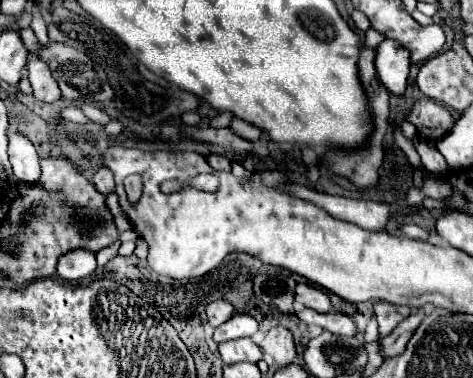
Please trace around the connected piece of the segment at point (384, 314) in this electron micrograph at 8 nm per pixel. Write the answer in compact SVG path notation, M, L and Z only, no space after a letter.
M378 302L374 306L374 314L380 326L380 338L388 336L412 310L408 306L396 306L396 304L388 304L388 302Z

